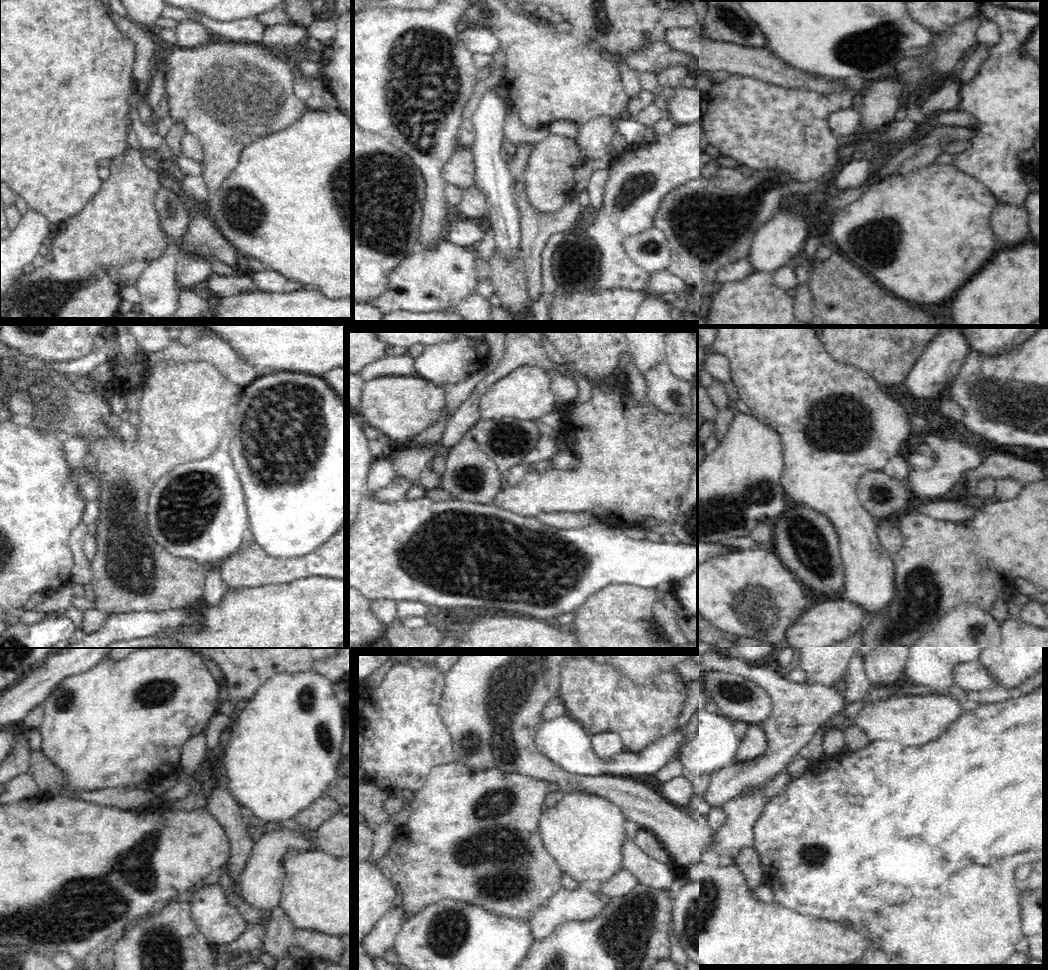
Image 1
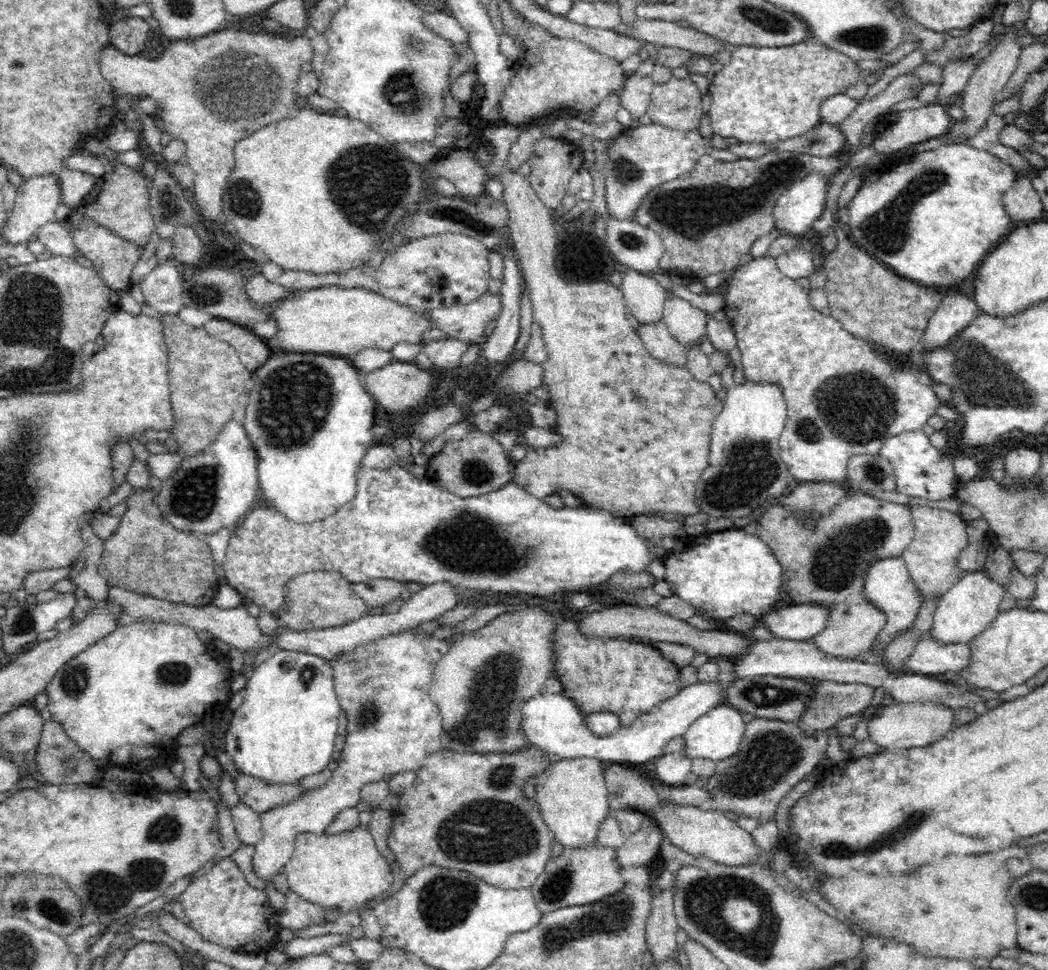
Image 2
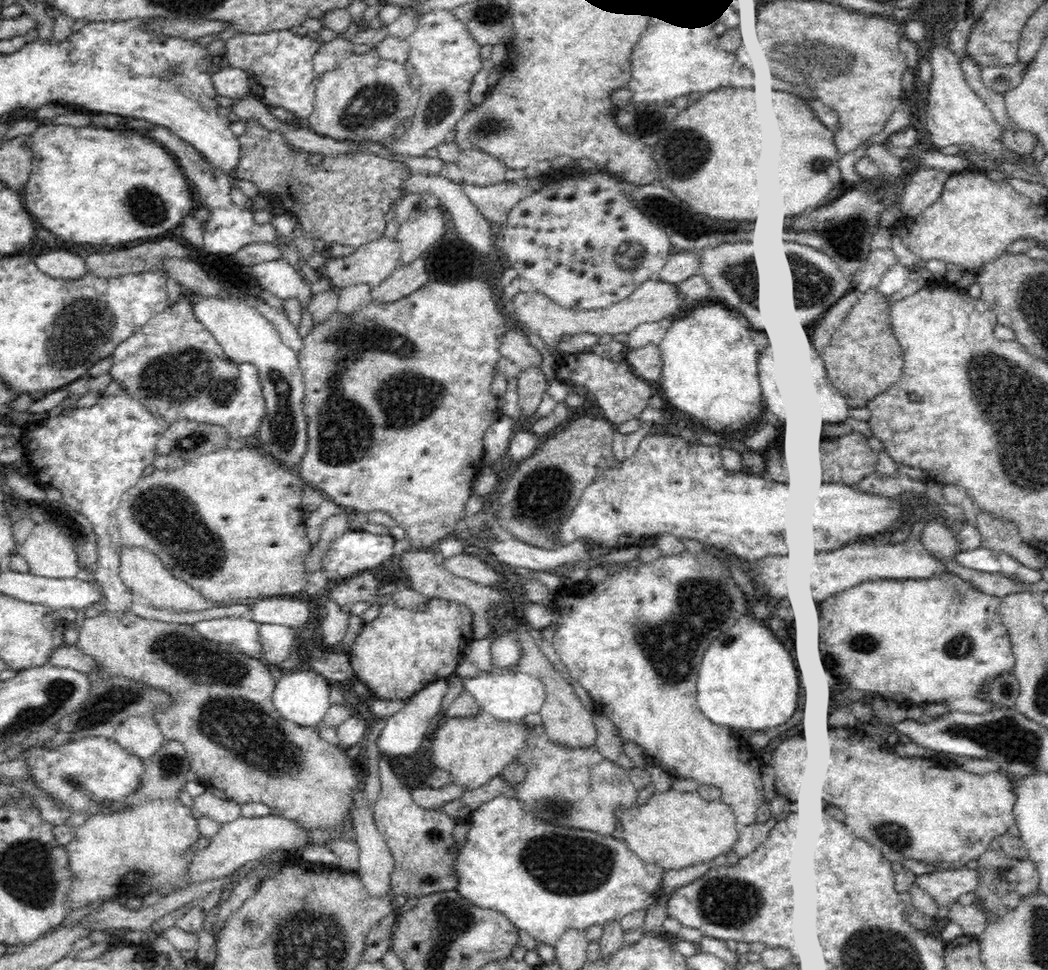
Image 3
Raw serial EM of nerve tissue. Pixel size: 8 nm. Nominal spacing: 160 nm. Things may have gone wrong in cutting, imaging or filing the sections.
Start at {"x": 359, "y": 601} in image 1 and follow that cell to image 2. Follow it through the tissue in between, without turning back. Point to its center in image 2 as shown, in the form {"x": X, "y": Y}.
{"x": 318, "y": 600}

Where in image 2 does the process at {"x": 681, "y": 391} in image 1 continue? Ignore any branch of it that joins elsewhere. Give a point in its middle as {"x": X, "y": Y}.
{"x": 657, "y": 339}

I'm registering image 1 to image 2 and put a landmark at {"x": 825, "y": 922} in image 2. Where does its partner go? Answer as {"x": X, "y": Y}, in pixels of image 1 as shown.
{"x": 818, "y": 916}

